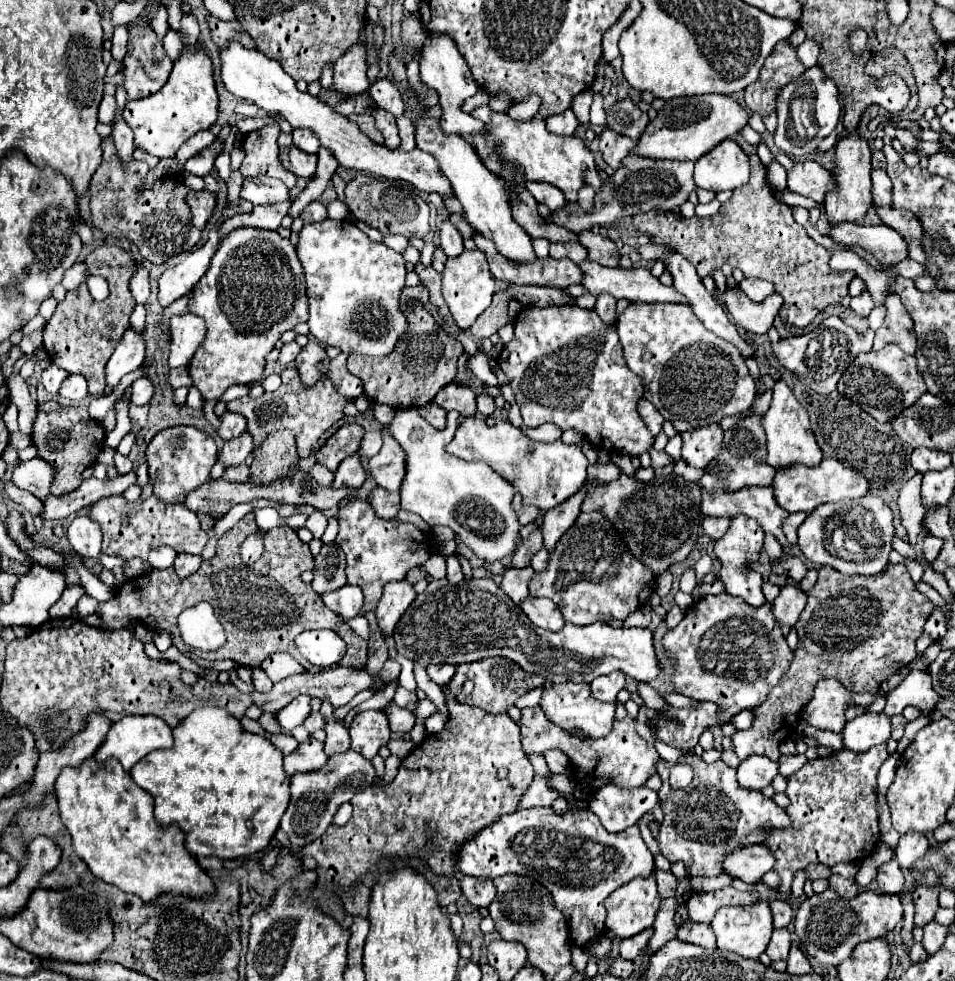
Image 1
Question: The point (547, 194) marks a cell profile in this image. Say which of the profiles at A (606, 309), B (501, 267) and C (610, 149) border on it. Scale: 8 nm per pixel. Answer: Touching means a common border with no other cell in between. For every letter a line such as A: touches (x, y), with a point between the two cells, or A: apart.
A: apart
B: apart
C: apart

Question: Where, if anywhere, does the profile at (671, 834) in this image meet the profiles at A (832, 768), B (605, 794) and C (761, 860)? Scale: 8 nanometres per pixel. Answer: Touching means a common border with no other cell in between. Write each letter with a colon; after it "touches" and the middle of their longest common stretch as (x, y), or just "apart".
A: touches (780, 828)
B: touches (658, 797)
C: touches (735, 850)

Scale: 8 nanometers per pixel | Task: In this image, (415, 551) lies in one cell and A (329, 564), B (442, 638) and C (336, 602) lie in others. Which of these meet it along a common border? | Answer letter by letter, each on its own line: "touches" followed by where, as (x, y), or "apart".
A: touches (345, 560)
B: apart
C: touches (362, 592)

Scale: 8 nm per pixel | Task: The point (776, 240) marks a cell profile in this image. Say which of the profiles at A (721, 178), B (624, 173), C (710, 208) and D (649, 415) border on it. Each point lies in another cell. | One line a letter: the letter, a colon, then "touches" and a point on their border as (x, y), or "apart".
A: touches (749, 175)
B: touches (653, 209)
C: touches (709, 216)
D: apart

